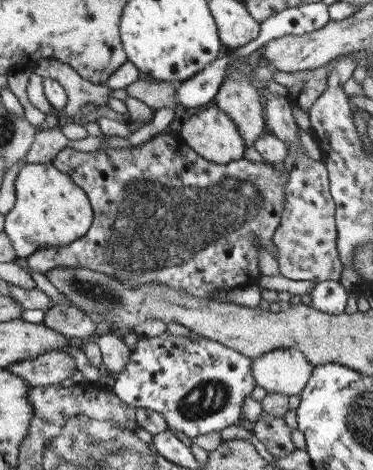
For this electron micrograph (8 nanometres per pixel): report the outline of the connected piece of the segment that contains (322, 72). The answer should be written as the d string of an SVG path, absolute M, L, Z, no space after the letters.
M321 66L287 73L277 70L274 81L286 87L288 99L293 105L309 114L311 106L327 89L330 69L331 66Z

